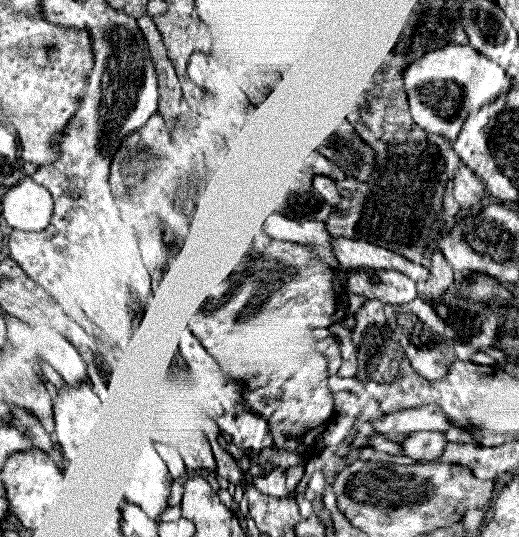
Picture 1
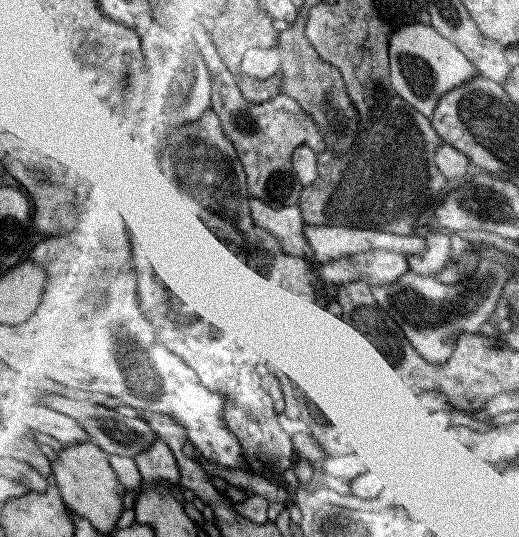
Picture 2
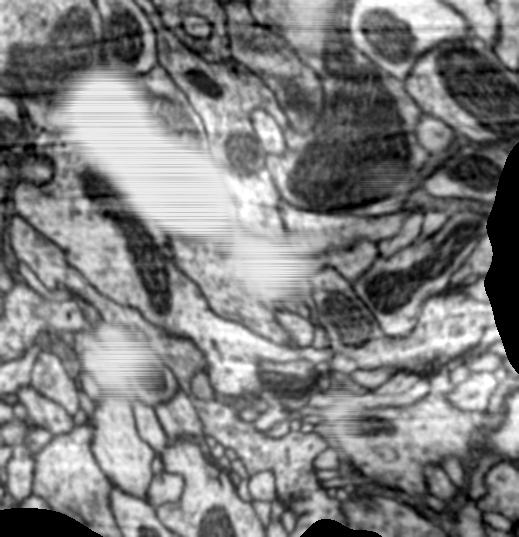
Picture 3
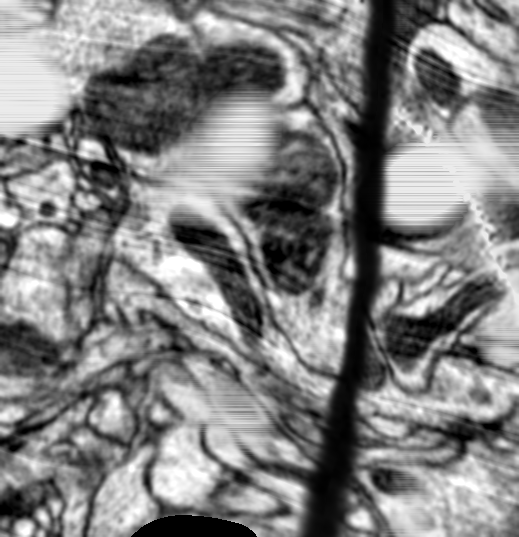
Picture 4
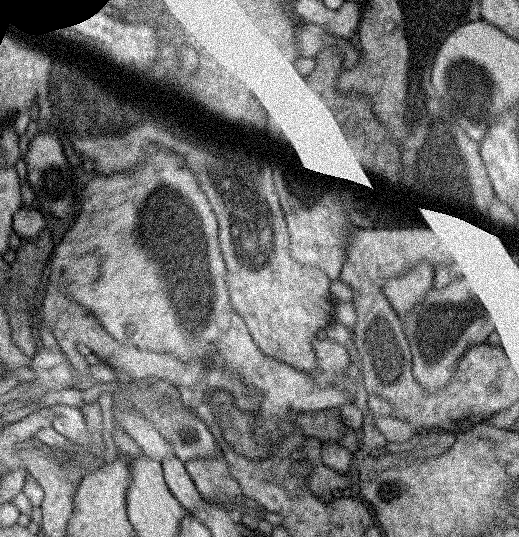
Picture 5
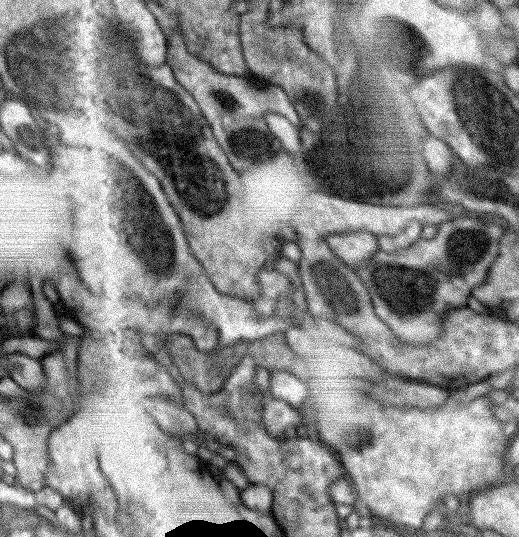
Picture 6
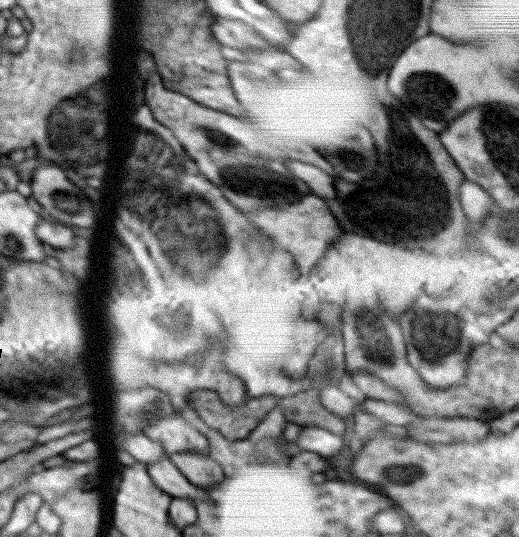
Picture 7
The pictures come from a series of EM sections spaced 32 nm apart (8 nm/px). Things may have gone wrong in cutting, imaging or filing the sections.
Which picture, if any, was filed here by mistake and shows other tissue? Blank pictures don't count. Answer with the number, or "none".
none

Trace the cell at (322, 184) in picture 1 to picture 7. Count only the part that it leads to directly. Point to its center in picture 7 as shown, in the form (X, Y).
(321, 181)

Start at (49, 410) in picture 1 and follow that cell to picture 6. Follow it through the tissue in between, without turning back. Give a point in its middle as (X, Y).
(25, 371)

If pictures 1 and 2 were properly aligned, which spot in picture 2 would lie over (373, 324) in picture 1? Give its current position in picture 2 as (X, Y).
(361, 308)

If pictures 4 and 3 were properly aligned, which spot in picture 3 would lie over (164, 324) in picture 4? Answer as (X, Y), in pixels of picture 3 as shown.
(78, 297)

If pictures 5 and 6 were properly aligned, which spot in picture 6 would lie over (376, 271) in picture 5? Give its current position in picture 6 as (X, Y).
(320, 224)

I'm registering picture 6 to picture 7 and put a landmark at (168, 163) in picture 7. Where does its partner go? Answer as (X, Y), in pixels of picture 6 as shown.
(187, 123)

